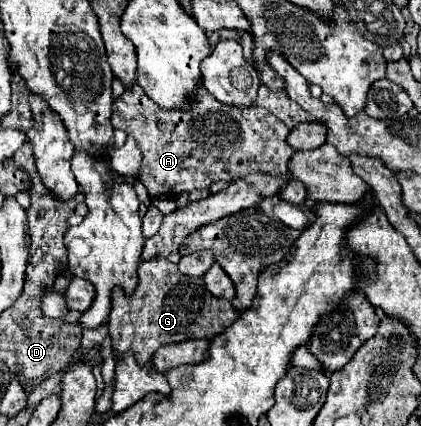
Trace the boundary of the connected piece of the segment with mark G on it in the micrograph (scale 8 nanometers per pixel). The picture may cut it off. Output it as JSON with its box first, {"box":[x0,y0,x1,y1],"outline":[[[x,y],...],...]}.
{"box":[107,258,239,366],"outline":[[[153,258],[139,264],[139,284],[131,296],[125,296],[121,288],[113,290],[113,308],[107,326],[115,360],[121,360],[125,352],[133,352],[139,366],[147,366],[159,346],[193,338],[211,340],[237,318],[239,312],[231,302],[207,292],[201,278],[183,276],[177,264],[171,264],[167,258]]]}

